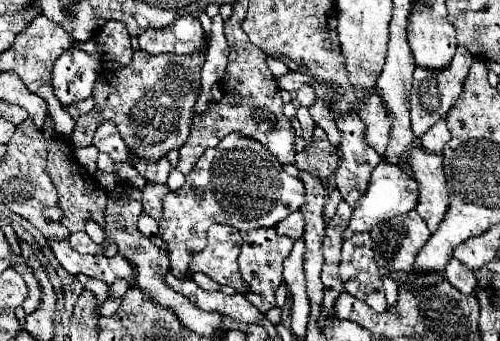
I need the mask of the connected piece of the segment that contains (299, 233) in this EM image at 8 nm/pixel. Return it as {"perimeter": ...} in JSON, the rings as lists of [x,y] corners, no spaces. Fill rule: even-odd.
{"perimeter":[[[291,213],[283,223],[279,223],[279,227],[275,227],[275,231],[279,231],[279,235],[287,235],[293,241],[303,237],[303,229],[305,229],[305,221],[303,221],[303,213]]]}

